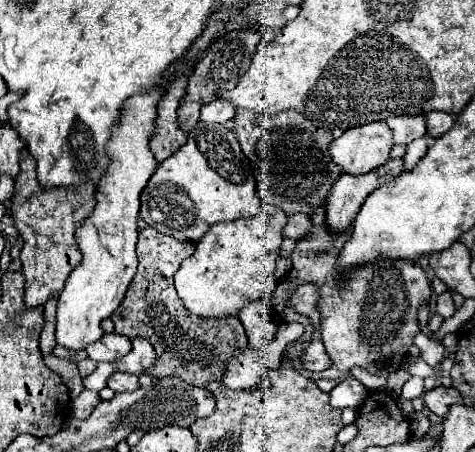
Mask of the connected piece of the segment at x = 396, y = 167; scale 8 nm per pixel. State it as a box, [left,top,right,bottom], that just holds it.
[326,158,404,234]

